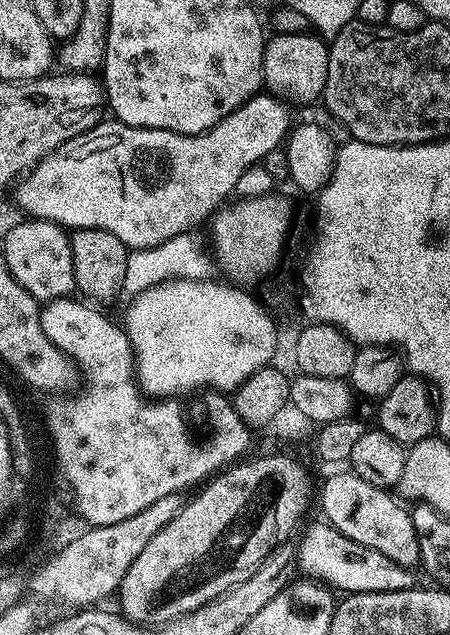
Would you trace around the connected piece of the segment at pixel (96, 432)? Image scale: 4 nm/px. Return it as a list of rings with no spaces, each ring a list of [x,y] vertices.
[[[75,296],[53,298],[40,309],[39,319],[41,320],[41,328],[45,332],[45,336],[49,336],[49,340],[53,345],[67,358],[71,359],[74,369],[78,373],[80,370],[83,373],[84,380],[87,381],[87,387],[76,398],[56,397],[59,399],[47,410],[47,426],[51,429],[51,442],[55,445],[53,454],[62,458],[63,465],[67,469],[67,474],[70,475],[71,487],[74,490],[78,490],[80,494],[79,504],[75,509],[78,516],[83,517],[87,521],[87,524],[91,526],[104,526],[105,524],[117,524],[117,520],[129,520],[129,516],[137,516],[137,512],[141,512],[141,508],[149,508],[149,504],[153,504],[156,500],[161,500],[161,496],[181,492],[185,486],[191,486],[194,482],[199,481],[199,483],[202,483],[208,476],[230,467],[241,456],[238,456],[238,454],[243,453],[247,445],[250,444],[252,431],[237,416],[232,399],[223,392],[200,393],[196,397],[200,398],[192,406],[187,407],[183,407],[179,403],[182,401],[179,400],[146,400],[137,385],[133,355],[131,353],[131,342],[127,339],[126,329],[120,323],[118,326],[117,323],[110,322],[101,311],[94,310],[94,308],[99,309]]]

